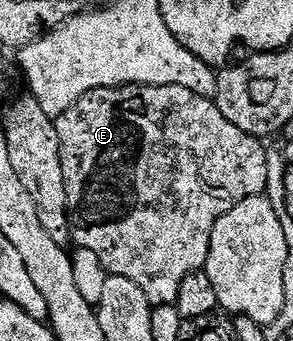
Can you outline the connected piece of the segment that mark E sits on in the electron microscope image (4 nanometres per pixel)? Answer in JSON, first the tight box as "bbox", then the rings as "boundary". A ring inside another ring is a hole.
{"bbox":[55,85,269,307],"boundary":[[[128,85],[126,87],[102,87],[85,93],[71,108],[55,119],[57,137],[61,145],[61,169],[65,173],[65,193],[67,194],[67,213],[72,218],[78,217],[73,225],[71,235],[76,248],[84,247],[92,253],[97,253],[101,265],[112,275],[127,277],[141,287],[148,301],[155,307],[165,307],[178,304],[181,284],[189,273],[202,271],[207,266],[207,251],[213,237],[213,225],[233,209],[233,205],[241,205],[254,195],[266,192],[269,181],[269,165],[267,164],[268,148],[264,140],[233,125],[221,113],[214,98],[193,93],[193,89],[185,89],[181,85],[161,85],[160,87],[144,87]]]}

